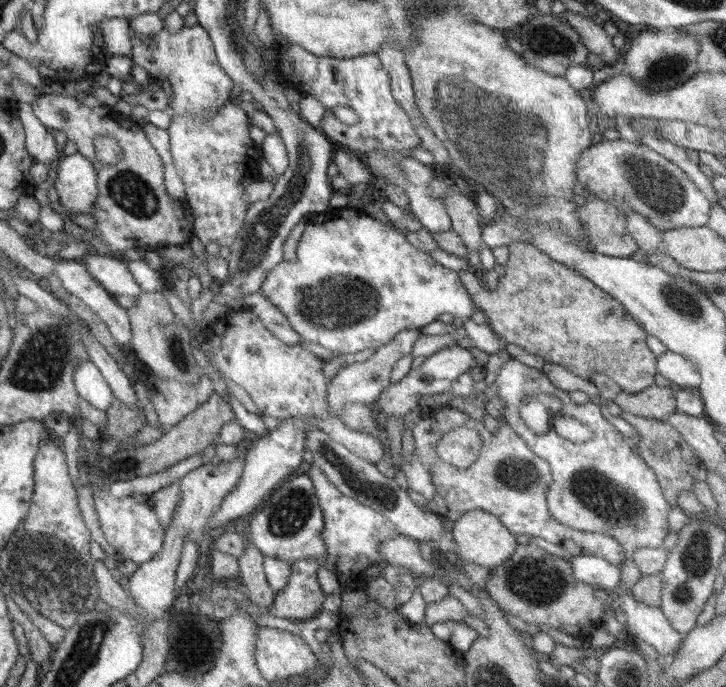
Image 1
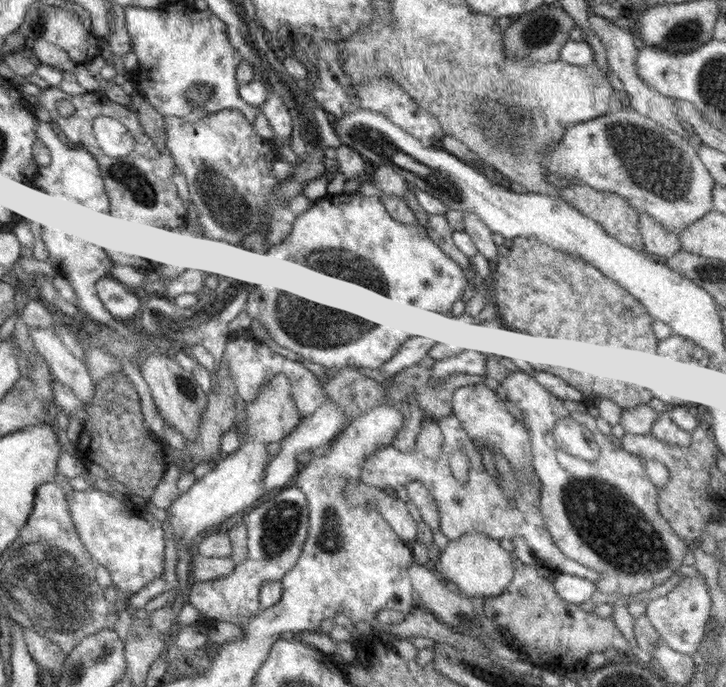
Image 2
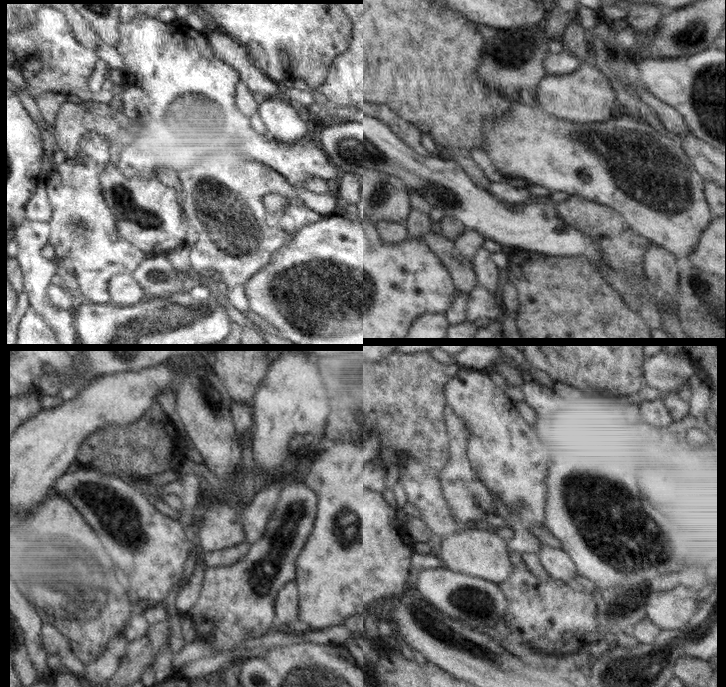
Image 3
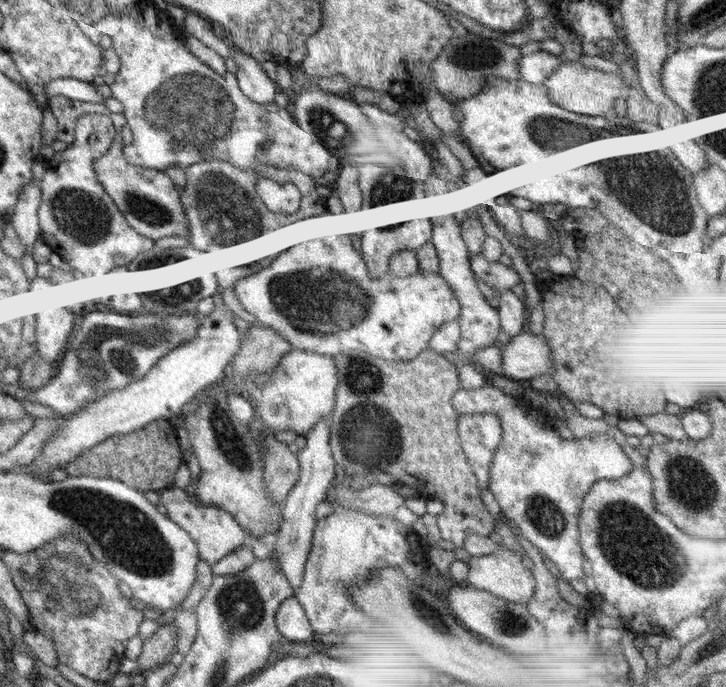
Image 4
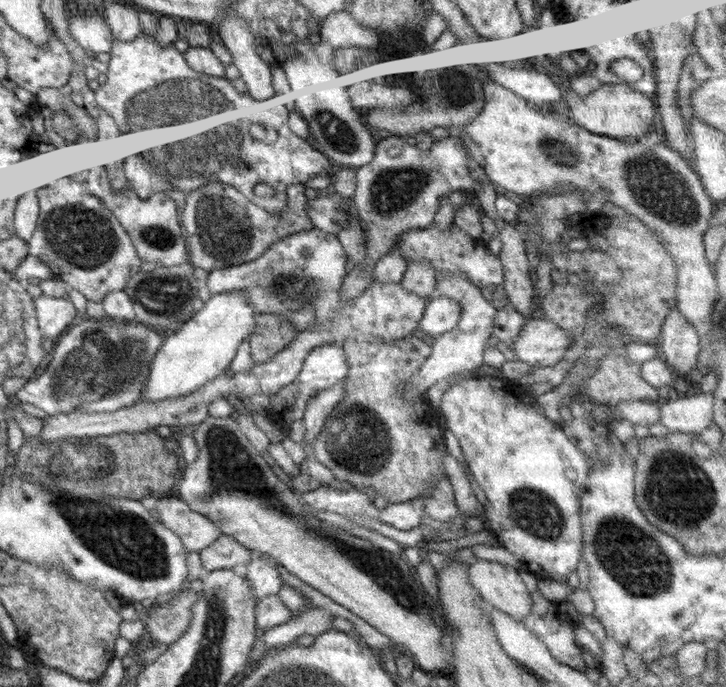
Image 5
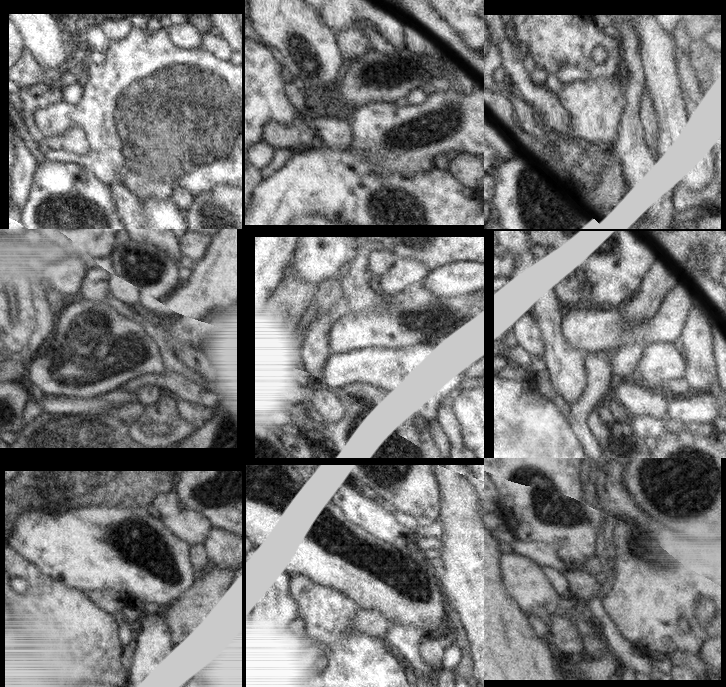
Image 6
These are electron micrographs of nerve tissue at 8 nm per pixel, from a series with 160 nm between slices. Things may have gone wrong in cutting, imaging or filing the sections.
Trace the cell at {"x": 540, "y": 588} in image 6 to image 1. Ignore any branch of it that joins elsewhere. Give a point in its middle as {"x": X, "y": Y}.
{"x": 480, "y": 538}

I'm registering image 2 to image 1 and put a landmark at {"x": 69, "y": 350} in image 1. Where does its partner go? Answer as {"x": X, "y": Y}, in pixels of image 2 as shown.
{"x": 65, "y": 366}

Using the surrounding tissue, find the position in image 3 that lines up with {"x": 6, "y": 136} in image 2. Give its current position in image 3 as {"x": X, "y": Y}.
{"x": 11, "y": 149}

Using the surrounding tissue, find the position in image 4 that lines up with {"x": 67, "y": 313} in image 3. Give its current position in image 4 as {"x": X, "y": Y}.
{"x": 72, "y": 322}

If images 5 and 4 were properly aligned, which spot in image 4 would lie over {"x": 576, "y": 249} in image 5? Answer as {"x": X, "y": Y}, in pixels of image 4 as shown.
{"x": 586, "y": 257}

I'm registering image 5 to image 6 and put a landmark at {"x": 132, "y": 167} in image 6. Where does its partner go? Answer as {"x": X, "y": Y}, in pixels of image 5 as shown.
{"x": 138, "y": 181}

